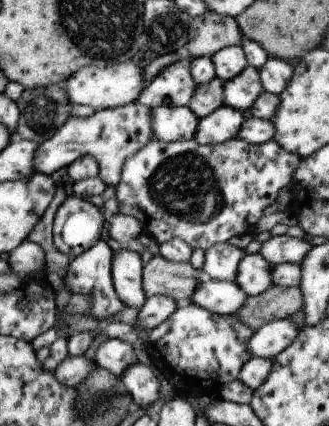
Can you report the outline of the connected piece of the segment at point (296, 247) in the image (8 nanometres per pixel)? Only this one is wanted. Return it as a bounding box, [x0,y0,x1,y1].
[260,234,313,266]

